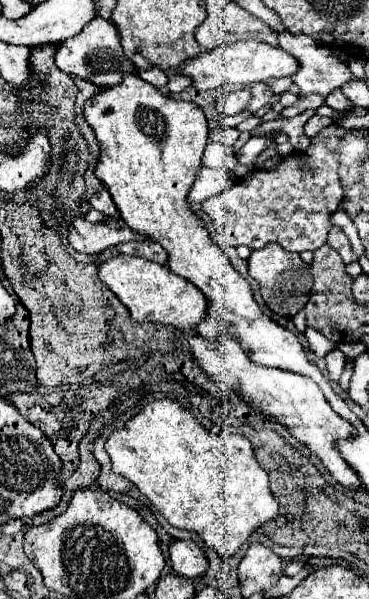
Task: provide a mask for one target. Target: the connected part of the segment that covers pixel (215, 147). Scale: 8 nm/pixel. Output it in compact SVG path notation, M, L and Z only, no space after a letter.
M210 142L206 146L206 152L202 156L202 164L208 168L222 168L226 172L234 172L236 178L244 178L254 168L254 166L240 164L236 160L236 154L232 150L224 150L224 144L220 144L220 142Z

